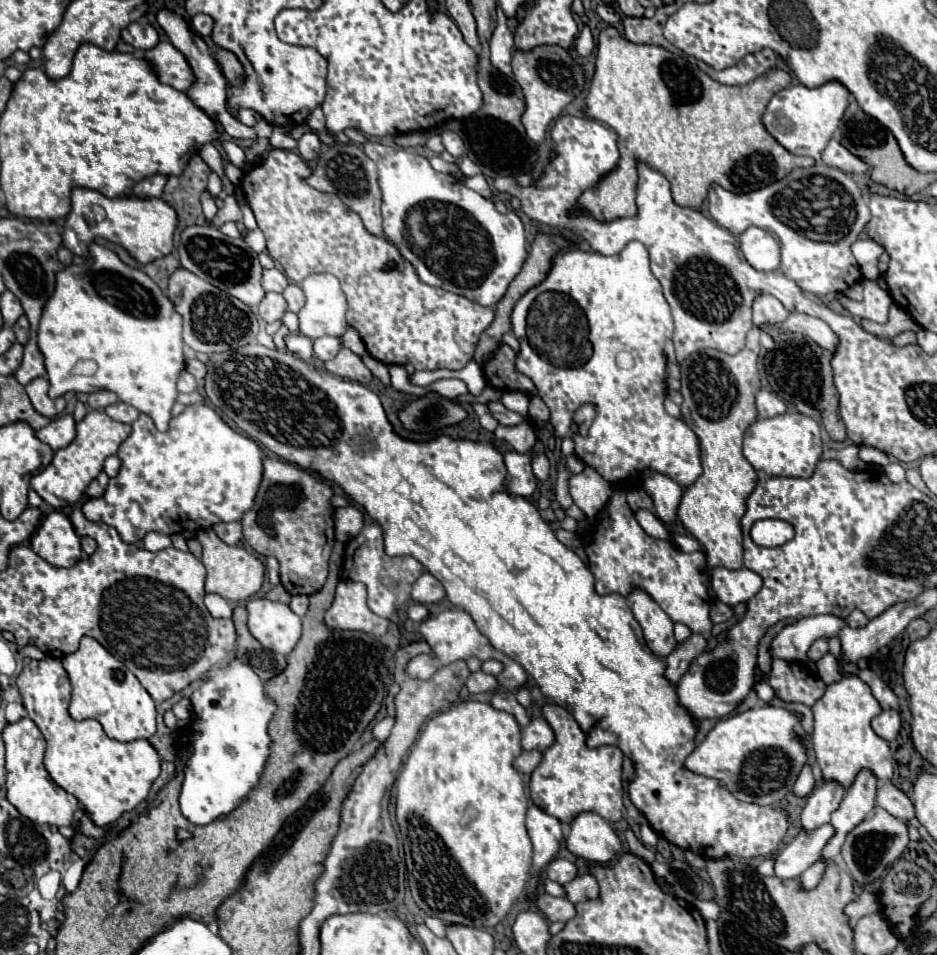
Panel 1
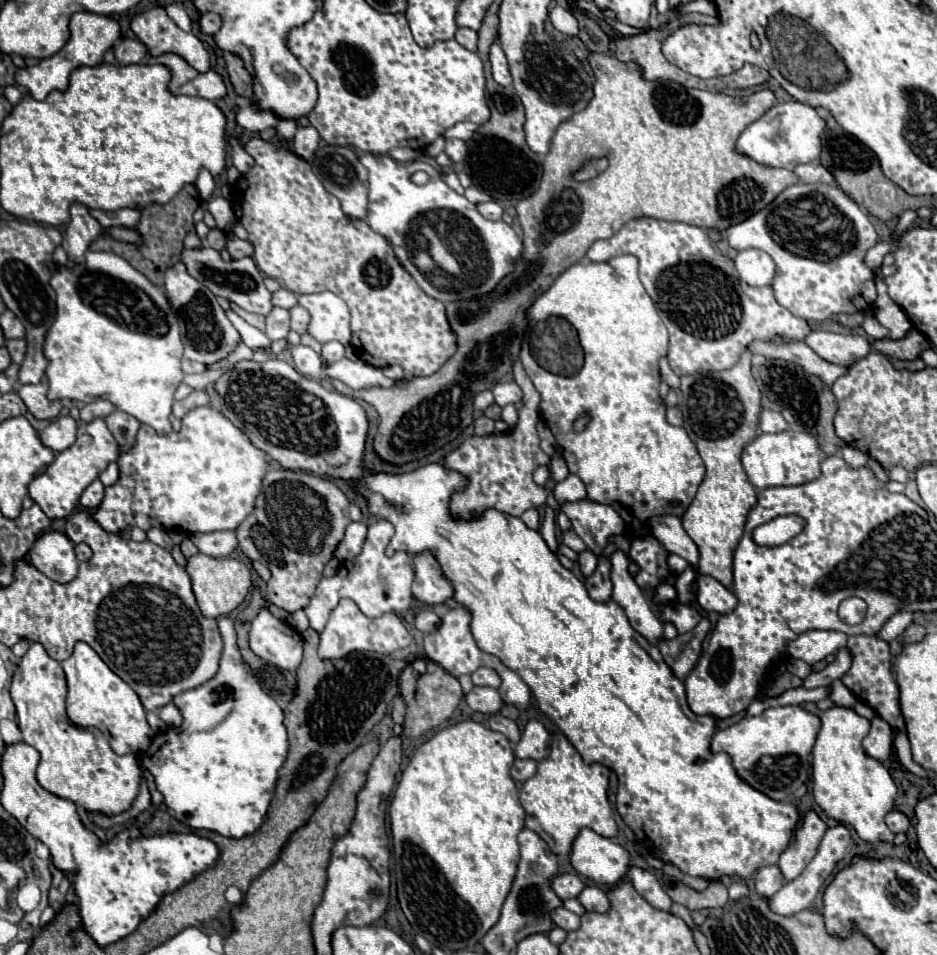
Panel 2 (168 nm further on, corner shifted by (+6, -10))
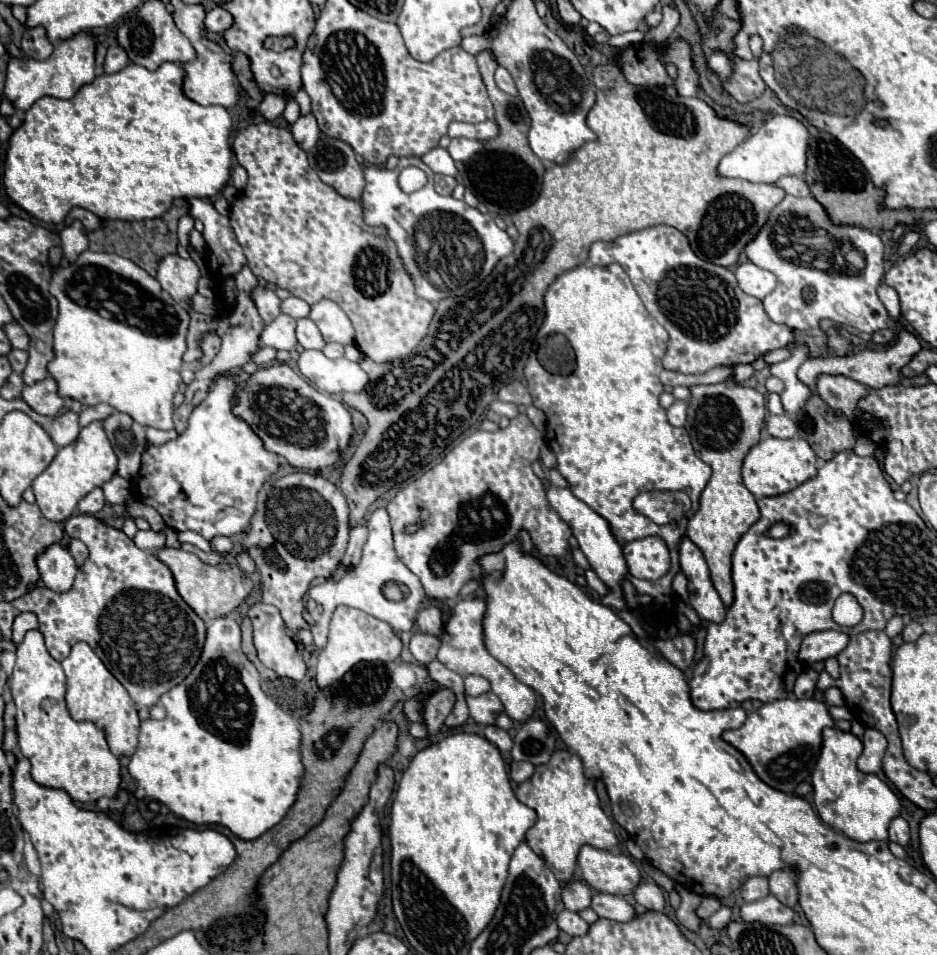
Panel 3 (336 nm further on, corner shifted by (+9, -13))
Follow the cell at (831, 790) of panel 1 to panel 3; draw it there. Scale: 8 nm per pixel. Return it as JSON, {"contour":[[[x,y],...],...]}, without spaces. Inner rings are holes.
{"contour":[[[785,868],[785,870],[777,870],[769,876],[769,892],[783,902],[789,908],[795,908],[797,904],[797,886],[795,886],[795,870]]]}

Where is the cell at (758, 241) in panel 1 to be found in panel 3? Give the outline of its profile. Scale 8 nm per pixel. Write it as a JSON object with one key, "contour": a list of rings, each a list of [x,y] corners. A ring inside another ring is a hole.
{"contour":[[[751,262],[739,264],[735,270],[735,276],[737,276],[739,288],[757,300],[763,300],[777,286],[777,278],[769,270],[763,270]]]}

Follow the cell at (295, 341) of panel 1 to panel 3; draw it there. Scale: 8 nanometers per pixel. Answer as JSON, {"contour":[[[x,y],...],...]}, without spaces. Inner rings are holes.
{"contour":[[[305,350],[299,356],[299,370],[319,392],[327,394],[363,392],[369,384],[369,376],[359,364],[347,358],[331,360],[319,350]]]}

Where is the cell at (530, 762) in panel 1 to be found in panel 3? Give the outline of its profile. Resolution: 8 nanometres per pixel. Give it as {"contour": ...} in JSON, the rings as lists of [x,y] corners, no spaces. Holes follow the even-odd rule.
{"contour":[[[511,762],[509,776],[511,776],[511,780],[515,780],[519,784],[519,782],[525,782],[533,774],[533,770],[535,770],[535,766],[529,762]]]}

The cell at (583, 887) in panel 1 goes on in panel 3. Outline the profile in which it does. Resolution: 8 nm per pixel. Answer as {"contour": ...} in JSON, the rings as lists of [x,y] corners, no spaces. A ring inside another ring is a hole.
{"contour":[[[595,894],[591,908],[607,920],[617,920],[617,922],[629,922],[637,914],[635,908],[623,898],[623,896],[613,896],[613,894]]]}

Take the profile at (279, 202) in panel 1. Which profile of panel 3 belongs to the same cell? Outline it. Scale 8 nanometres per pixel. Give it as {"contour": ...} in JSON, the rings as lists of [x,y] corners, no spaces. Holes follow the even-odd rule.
{"contour":[[[269,122],[249,124],[237,132],[233,152],[237,162],[247,170],[249,180],[241,196],[235,198],[229,218],[253,274],[269,284],[289,290],[309,304],[315,304],[321,298],[337,302],[353,322],[355,344],[367,358],[387,364],[409,356],[425,338],[435,308],[415,294],[413,280],[403,268],[387,230],[381,226],[367,226],[359,200],[343,198],[333,186],[319,180],[313,168],[309,168],[305,150],[293,140],[293,134],[287,128]]]}

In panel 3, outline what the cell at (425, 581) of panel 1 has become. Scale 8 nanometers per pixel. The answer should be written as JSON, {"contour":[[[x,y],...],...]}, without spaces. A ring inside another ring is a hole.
{"contour":[[[523,414],[511,420],[505,430],[475,430],[437,466],[399,490],[387,504],[395,552],[399,560],[421,578],[429,598],[455,598],[465,582],[481,576],[481,556],[501,552],[505,544],[519,538],[521,530],[529,532],[539,554],[567,554],[571,528],[553,512],[545,500],[541,480],[531,470],[531,464],[539,460],[543,444],[543,434]],[[409,524],[419,524],[419,528],[407,532],[405,528]]]}

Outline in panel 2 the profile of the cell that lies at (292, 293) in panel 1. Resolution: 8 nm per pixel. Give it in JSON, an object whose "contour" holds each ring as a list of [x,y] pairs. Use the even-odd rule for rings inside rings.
{"contour":[[[296,305],[296,307],[290,309],[290,327],[292,327],[292,331],[296,331],[300,335],[306,333],[308,321],[310,321],[310,315],[308,315],[308,311],[304,307]]]}

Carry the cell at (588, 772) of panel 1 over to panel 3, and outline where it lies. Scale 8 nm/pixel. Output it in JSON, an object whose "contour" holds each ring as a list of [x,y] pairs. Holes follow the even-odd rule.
{"contour":[[[557,750],[547,764],[537,766],[533,776],[529,780],[525,780],[523,784],[519,784],[515,794],[517,794],[519,802],[533,808],[539,816],[537,822],[533,824],[533,828],[527,830],[525,842],[529,844],[529,848],[533,848],[533,852],[537,852],[537,856],[541,856],[545,860],[545,864],[549,866],[549,870],[555,874],[555,878],[559,882],[571,882],[573,870],[577,866],[577,854],[579,854],[581,846],[589,844],[589,846],[599,848],[599,850],[613,850],[618,845],[618,839],[615,836],[615,830],[613,830],[613,820],[607,818],[607,814],[599,806],[595,782],[585,778],[583,764],[581,764],[579,756],[569,752],[569,750]]]}

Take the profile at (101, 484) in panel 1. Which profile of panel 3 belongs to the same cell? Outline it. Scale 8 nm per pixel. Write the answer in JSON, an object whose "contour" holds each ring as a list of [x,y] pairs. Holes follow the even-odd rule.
{"contour":[[[95,488],[93,492],[89,492],[89,494],[79,502],[79,512],[83,512],[83,514],[97,514],[103,506],[105,506],[103,490],[101,490],[101,488]]]}

